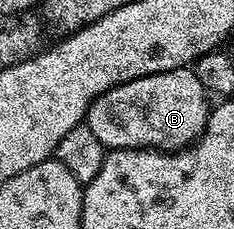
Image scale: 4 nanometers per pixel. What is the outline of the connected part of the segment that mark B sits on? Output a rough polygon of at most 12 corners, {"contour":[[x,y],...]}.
{"contour":[[189,66],[109,87],[84,122],[108,149],[189,147],[208,93]]}

